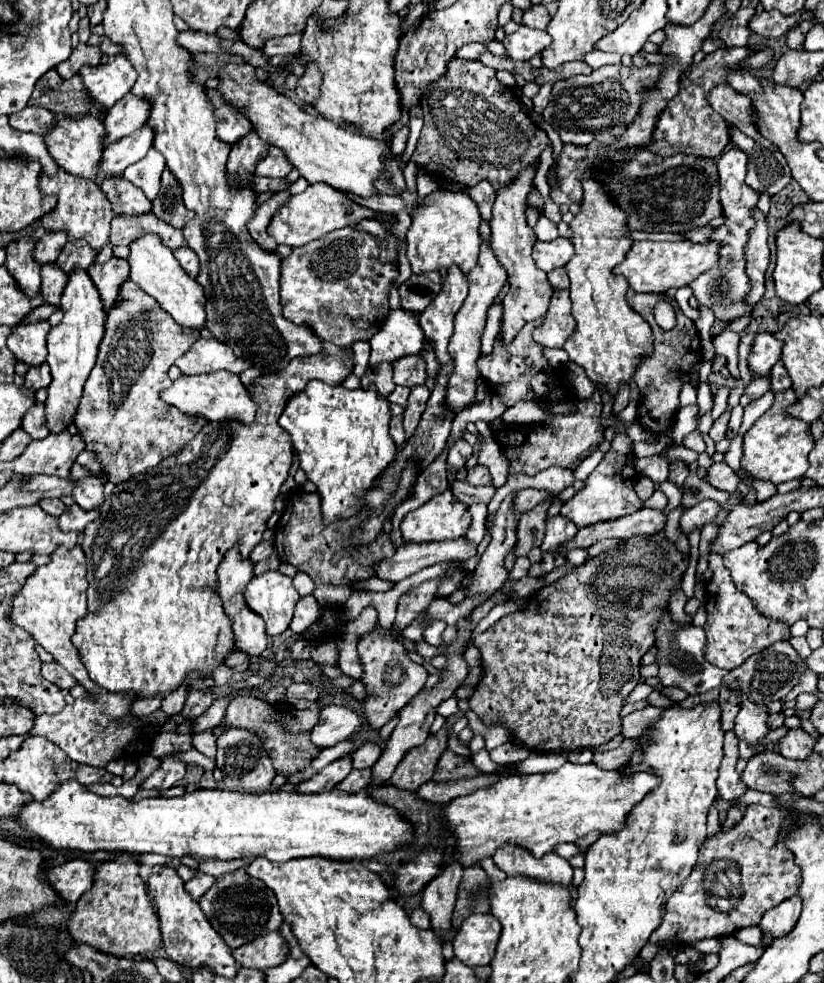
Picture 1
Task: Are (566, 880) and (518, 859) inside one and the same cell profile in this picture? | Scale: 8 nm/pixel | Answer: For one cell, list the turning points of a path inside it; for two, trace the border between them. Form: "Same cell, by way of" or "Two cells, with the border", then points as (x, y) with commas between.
Same cell, by way of (545, 871)

